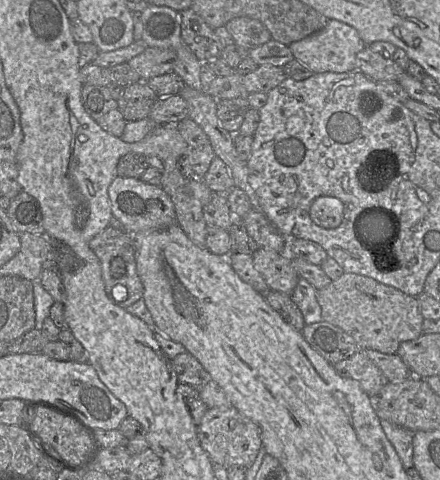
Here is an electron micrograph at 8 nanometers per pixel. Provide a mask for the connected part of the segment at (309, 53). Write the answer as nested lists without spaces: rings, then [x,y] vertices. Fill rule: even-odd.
[[[337,19],[328,20],[321,30],[289,45],[294,58],[314,73],[359,71],[356,57],[366,46],[354,27]]]

